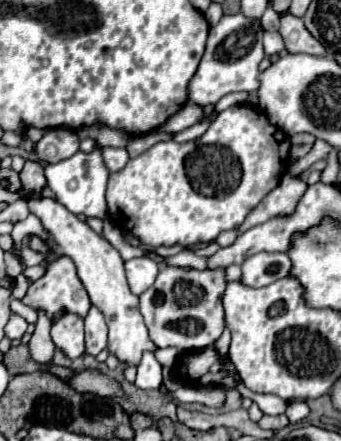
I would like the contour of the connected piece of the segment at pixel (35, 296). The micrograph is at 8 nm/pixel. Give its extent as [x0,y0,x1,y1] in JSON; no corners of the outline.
[23,256,91,318]

